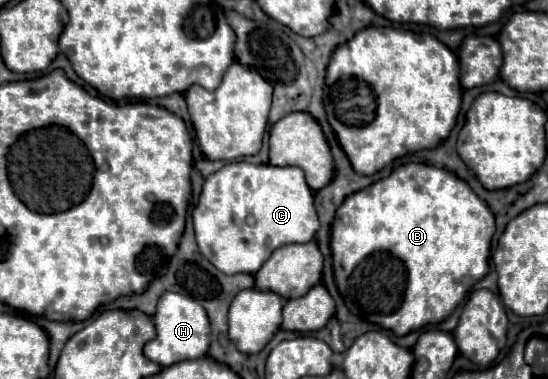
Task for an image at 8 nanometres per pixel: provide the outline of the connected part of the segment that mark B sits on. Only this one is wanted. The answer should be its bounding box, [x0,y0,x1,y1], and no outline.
[330,164,496,336]

